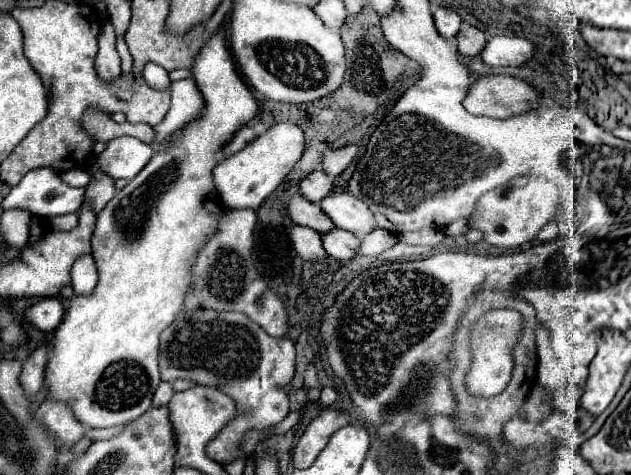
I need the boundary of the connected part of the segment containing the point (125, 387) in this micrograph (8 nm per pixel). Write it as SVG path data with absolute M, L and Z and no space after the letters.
M219 26L219 30L209 36L209 40L205 42L205 46L199 50L199 54L195 56L195 62L191 66L191 78L195 80L195 84L199 86L199 92L203 96L203 102L205 102L205 108L201 112L201 116L193 122L189 122L187 126L183 126L181 130L175 132L173 138L167 138L159 150L153 154L153 158L147 162L147 166L133 178L129 180L129 184L119 190L111 200L109 204L97 214L97 228L95 228L95 234L93 234L93 258L95 258L95 264L97 264L97 270L99 270L99 284L95 286L93 294L89 296L73 296L71 300L71 306L63 318L63 322L59 324L57 332L55 332L55 340L53 340L53 356L47 364L47 370L45 370L45 382L49 386L49 396L51 398L59 398L59 400L67 400L71 406L73 406L73 412L79 420L85 422L85 426L89 428L111 428L111 426L117 426L117 424L127 424L127 422L133 422L135 418L139 418L143 412L147 412L151 408L151 398L159 386L159 364L157 364L157 356L159 356L159 336L161 332L175 320L175 316L183 310L183 302L191 290L191 266L195 262L195 254L199 254L199 250L207 244L207 238L211 238L217 230L217 208L221 208L221 200L219 200L219 194L213 186L213 168L217 166L219 162L219 156L221 154L219 150L233 138L235 130L239 130L241 126L245 126L249 120L253 120L257 116L257 102L251 94L251 90L247 88L247 84L243 82L243 78L237 74L237 68L235 68L235 62L233 62L233 56L225 44L225 30L223 26Z

